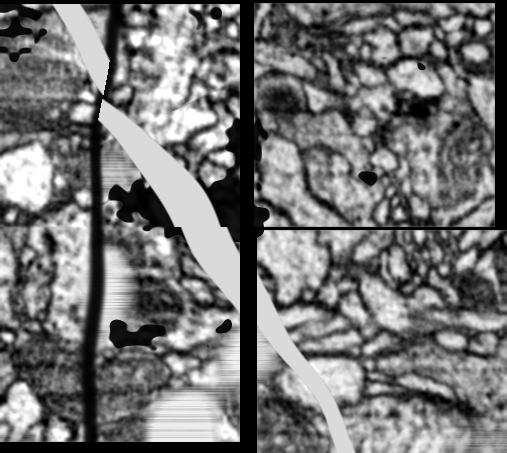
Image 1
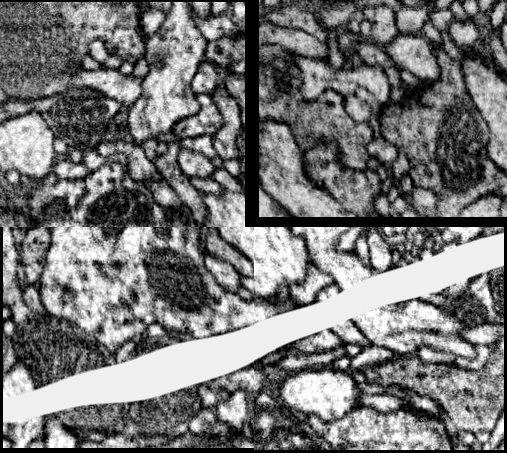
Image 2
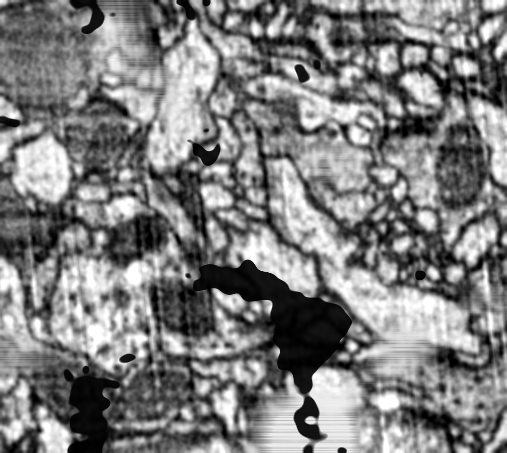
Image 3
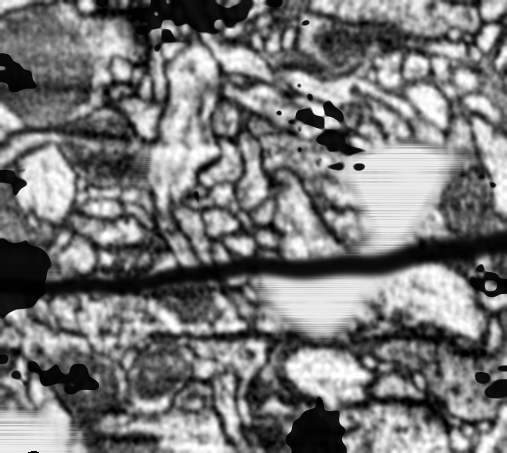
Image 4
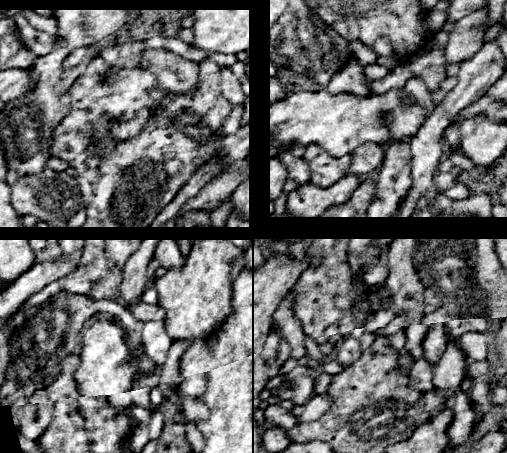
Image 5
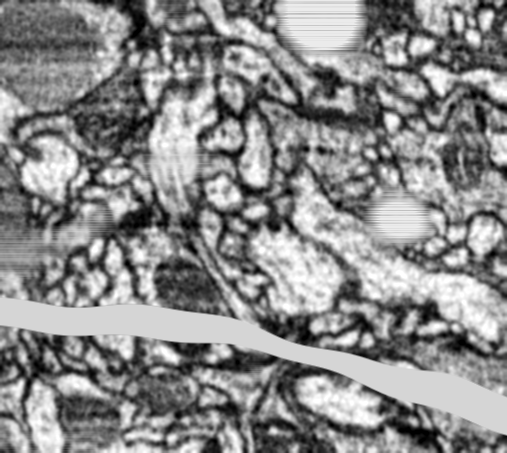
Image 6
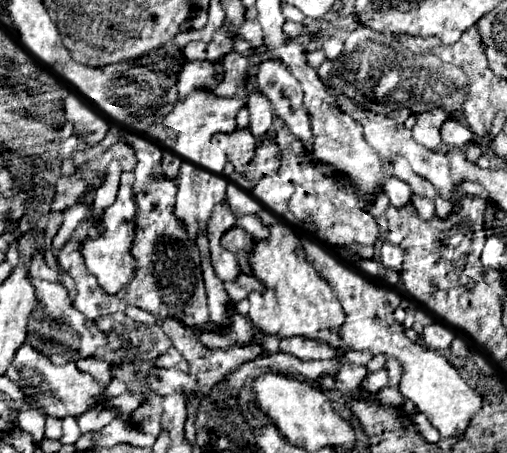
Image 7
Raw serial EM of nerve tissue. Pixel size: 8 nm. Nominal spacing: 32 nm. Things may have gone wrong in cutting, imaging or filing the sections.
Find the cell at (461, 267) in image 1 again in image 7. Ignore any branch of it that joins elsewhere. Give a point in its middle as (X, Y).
(437, 336)

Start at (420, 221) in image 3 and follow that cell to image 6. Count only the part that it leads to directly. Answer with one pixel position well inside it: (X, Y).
(437, 220)

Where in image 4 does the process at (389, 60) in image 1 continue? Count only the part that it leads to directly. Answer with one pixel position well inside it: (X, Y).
(389, 68)

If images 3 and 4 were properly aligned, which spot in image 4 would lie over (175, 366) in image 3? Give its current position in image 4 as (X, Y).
(173, 347)

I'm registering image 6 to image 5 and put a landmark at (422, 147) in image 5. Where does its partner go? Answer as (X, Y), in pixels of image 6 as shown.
(235, 32)

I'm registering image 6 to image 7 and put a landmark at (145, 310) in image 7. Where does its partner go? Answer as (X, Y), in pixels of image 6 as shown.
(168, 364)

